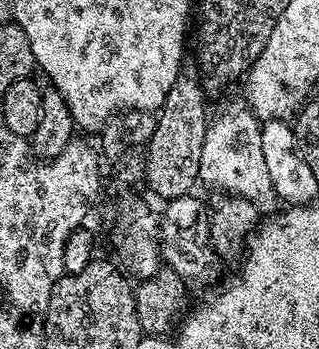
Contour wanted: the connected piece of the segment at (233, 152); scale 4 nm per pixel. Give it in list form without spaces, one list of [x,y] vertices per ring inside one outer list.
[[[243,101],[226,105],[207,123],[201,144],[199,181],[237,199],[250,201],[259,208],[277,203],[268,164],[265,163],[261,121]]]

